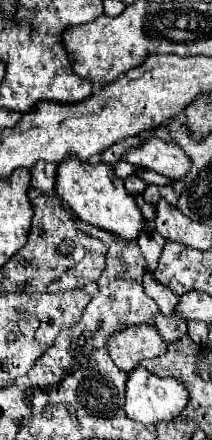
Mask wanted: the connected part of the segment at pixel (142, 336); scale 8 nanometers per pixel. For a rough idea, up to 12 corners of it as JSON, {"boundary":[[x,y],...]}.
{"boundary":[[135,325],[109,341],[123,371],[165,353],[153,325]]}

